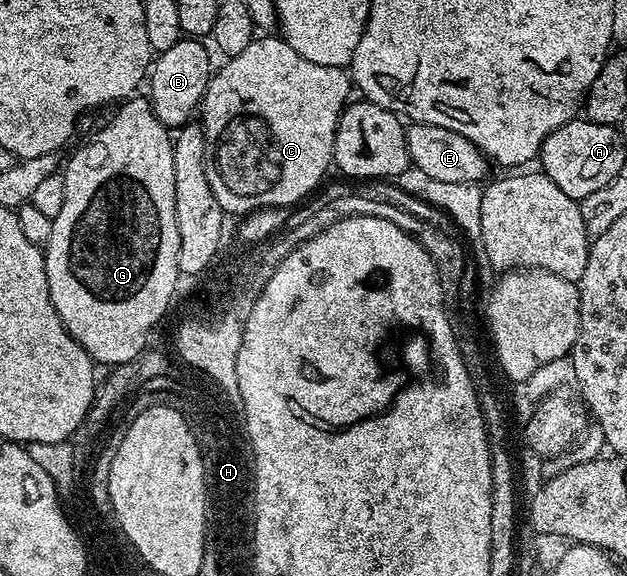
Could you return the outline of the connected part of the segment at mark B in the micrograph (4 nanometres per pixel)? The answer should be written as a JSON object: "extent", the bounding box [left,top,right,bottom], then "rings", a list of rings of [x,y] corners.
{"extent":[147,38,211,130],"rings":[[[183,38],[171,50],[156,53],[147,73],[147,99],[159,122],[170,130],[180,130],[194,119],[211,79],[209,52],[197,38]]]}

